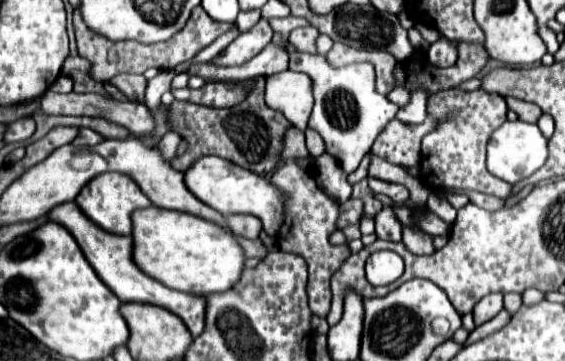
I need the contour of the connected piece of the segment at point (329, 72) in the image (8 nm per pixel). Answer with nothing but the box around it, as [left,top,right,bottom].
[289,53,399,173]

